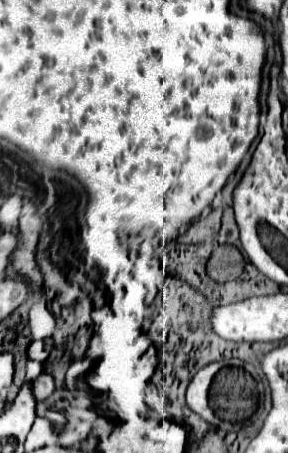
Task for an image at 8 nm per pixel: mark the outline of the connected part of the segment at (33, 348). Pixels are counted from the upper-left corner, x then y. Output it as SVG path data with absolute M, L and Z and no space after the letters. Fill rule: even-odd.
M51 339L31 341L31 345L27 347L27 357L43 363L43 361L49 357L49 351L51 351L51 349L53 349L53 341L51 341Z

